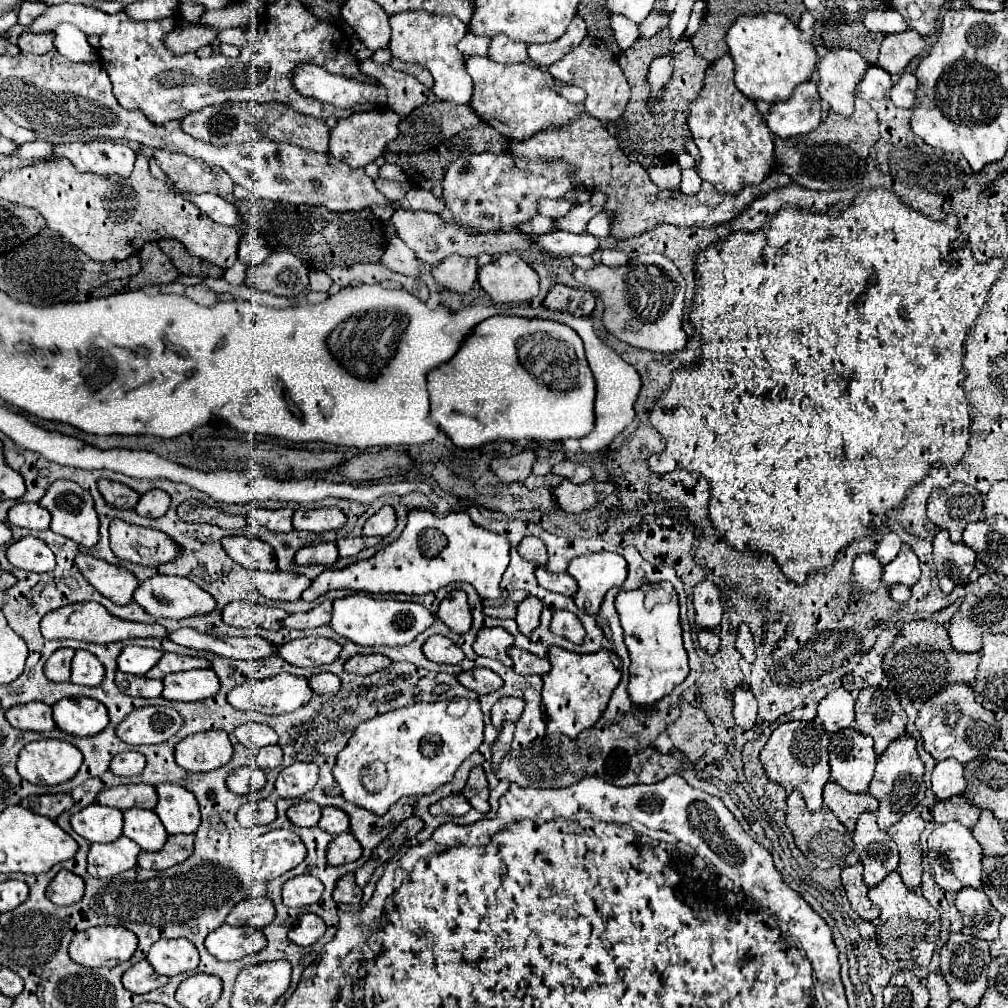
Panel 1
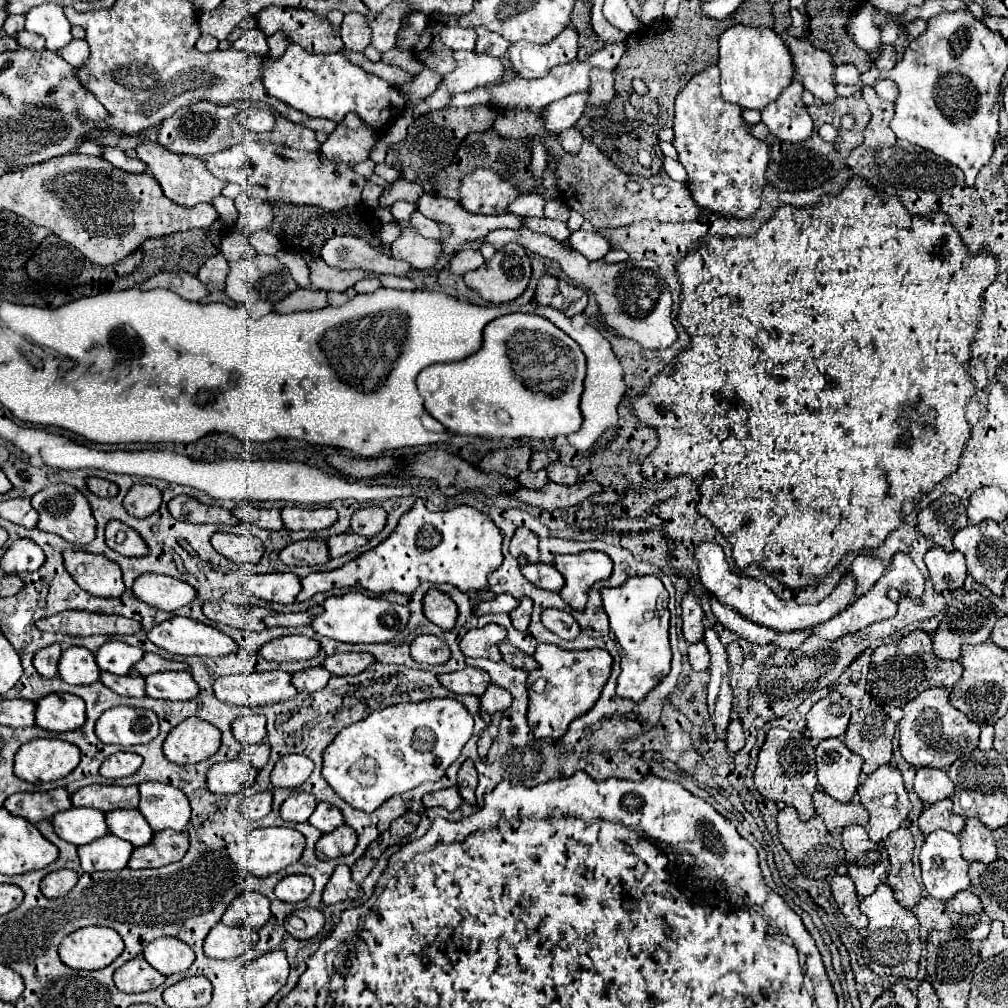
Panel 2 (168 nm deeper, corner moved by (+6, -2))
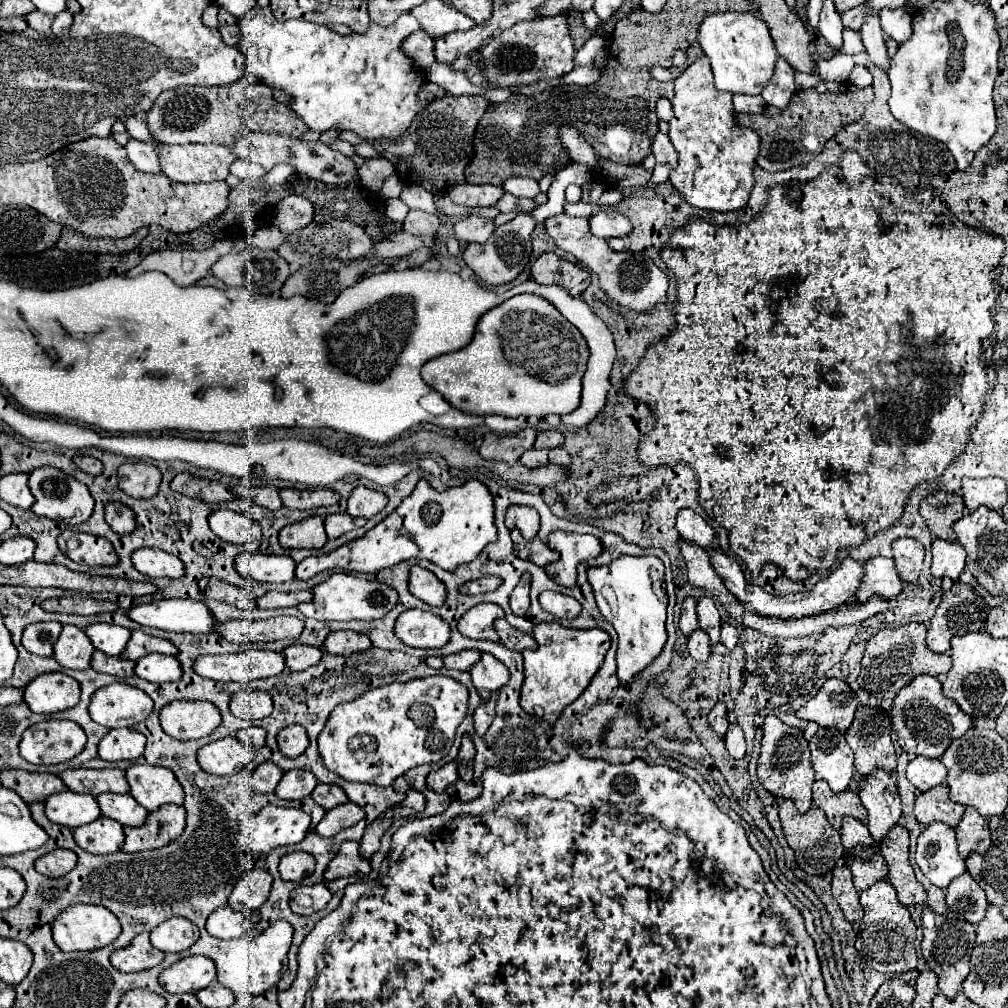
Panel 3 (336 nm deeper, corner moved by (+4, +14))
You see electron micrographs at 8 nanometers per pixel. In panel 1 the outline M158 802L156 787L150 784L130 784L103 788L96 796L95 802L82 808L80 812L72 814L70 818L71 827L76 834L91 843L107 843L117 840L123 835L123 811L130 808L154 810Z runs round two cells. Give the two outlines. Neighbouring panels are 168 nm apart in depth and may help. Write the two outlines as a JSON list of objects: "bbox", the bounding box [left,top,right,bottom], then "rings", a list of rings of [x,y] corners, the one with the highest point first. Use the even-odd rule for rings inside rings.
[{"bbox":[95,784,158,811],"rings":[[[130,784],[103,788],[95,801],[102,806],[125,811],[130,808],[154,810],[158,802],[156,787],[150,784]]]},{"bbox":[71,801,123,843],"rings":[[[96,801],[72,814],[71,827],[91,843],[107,843],[123,835],[123,811],[99,805]]]}]

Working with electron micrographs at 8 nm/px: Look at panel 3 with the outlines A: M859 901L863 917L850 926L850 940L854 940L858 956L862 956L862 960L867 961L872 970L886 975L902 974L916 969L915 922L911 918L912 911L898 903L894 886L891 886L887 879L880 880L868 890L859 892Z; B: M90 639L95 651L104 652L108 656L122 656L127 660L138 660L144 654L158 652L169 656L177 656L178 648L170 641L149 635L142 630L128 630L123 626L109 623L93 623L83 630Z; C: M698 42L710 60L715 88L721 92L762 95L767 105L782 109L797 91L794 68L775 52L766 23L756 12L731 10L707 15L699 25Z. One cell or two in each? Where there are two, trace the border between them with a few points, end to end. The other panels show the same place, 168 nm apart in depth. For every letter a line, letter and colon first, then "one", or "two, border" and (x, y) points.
A: one
B: two, border (131, 631), (121, 651), (121, 655)
C: two, border (779, 57), (774, 62), (773, 73), (763, 86), (761, 94)

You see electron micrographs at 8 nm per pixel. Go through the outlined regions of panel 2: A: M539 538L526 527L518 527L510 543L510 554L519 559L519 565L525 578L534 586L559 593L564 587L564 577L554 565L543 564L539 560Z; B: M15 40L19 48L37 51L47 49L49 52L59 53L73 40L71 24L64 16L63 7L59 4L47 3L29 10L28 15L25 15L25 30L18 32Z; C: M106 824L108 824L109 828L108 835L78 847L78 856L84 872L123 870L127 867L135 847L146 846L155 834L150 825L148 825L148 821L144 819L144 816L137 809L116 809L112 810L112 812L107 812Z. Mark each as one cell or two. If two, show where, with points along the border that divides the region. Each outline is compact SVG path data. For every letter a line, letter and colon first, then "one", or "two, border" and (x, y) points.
A: two, border (519, 558), (523, 555), (533, 563), (539, 560)
B: two, border (25, 30), (39, 34), (44, 40), (45, 48)
C: two, border (109, 833), (113, 833), (135, 846)

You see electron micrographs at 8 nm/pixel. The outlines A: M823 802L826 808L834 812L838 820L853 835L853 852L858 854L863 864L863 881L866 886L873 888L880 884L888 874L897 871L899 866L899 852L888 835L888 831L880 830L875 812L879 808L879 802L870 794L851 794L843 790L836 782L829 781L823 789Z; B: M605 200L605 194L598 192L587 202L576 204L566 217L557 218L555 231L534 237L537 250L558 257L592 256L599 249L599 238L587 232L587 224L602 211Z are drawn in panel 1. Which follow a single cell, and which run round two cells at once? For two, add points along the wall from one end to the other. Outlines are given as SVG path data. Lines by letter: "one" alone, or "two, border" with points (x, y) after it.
A: two, border (874, 813), (872, 811), (864, 811), (856, 819), (852, 833)
B: two, border (556, 228), (574, 233), (586, 231)

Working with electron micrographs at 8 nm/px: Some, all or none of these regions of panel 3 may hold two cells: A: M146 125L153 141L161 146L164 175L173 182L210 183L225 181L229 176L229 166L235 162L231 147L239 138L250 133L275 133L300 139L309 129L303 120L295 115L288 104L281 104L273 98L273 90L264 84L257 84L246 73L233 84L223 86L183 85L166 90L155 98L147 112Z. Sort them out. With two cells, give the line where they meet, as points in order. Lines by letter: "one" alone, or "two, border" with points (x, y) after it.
A: two, border (161, 146), (164, 143), (211, 142), (230, 147)

